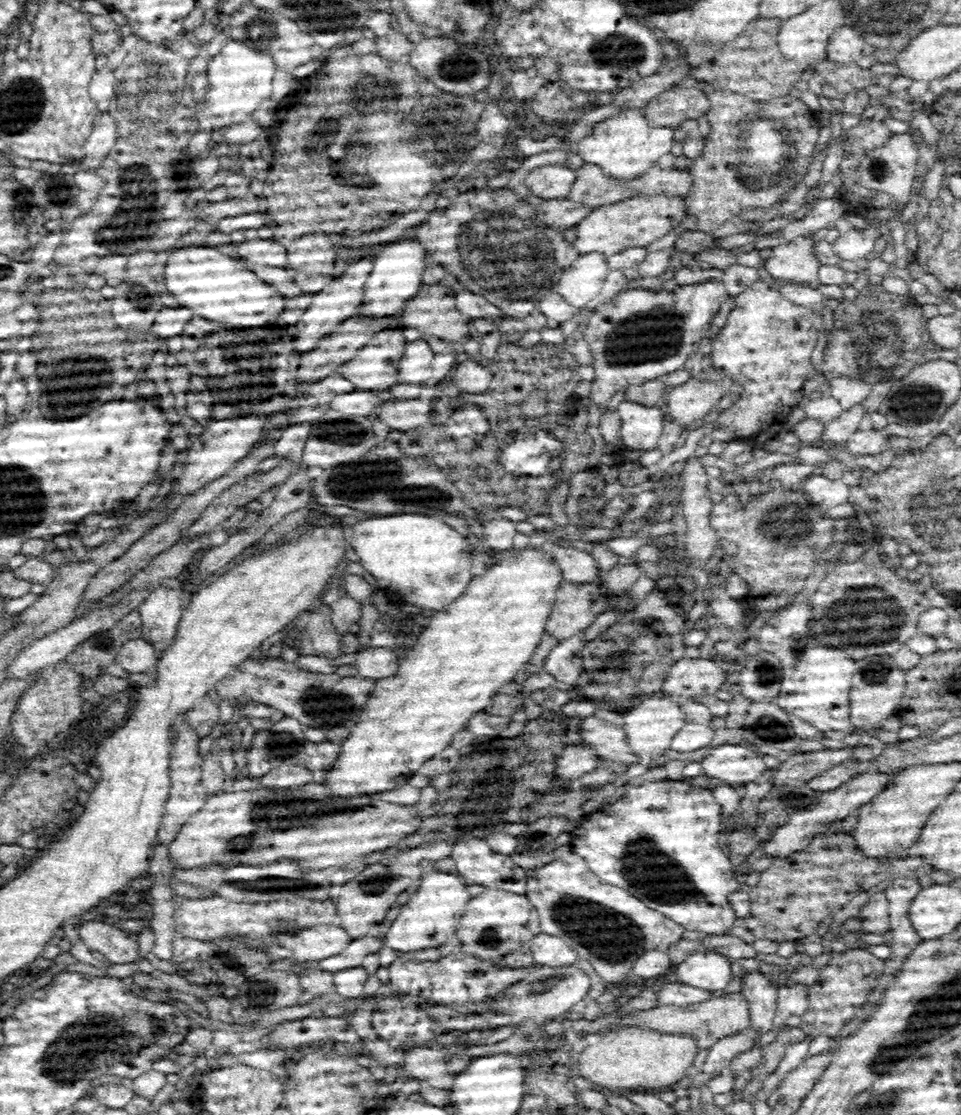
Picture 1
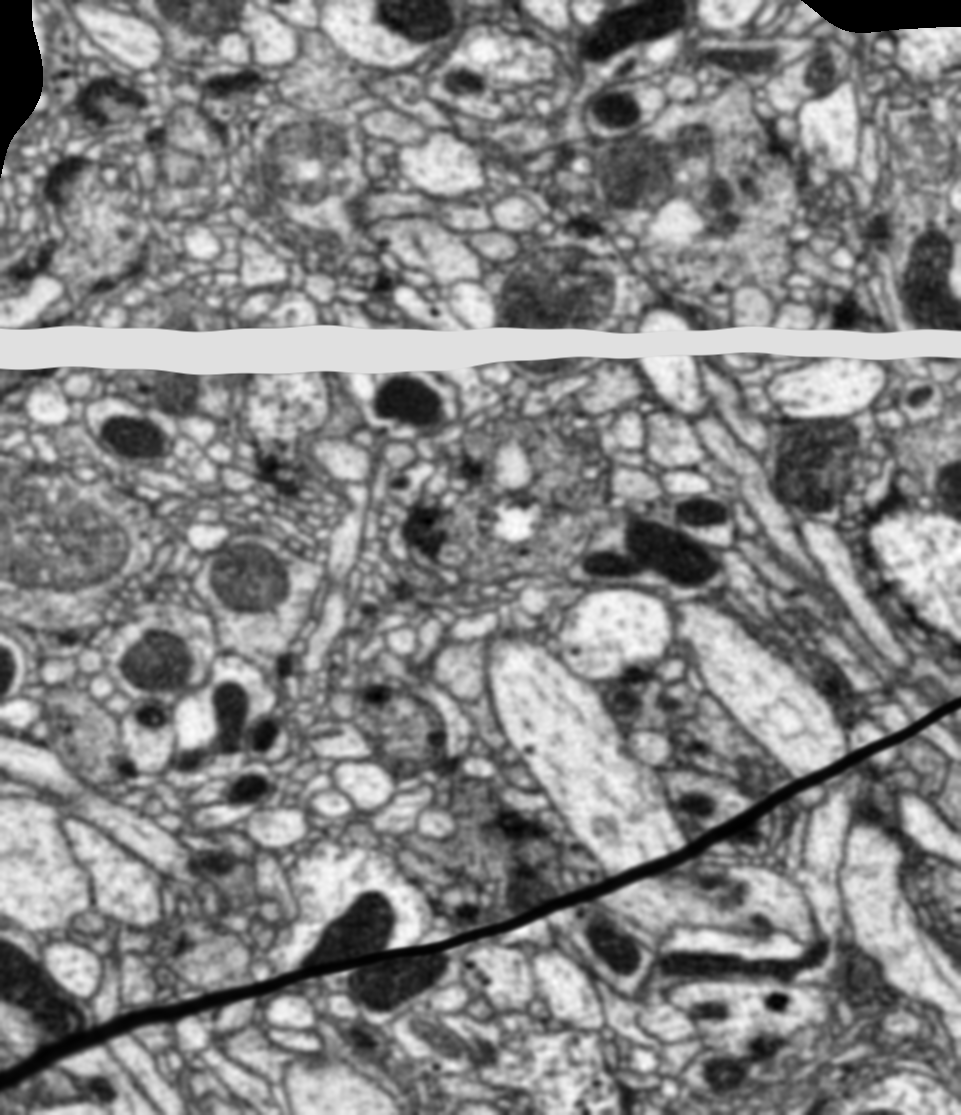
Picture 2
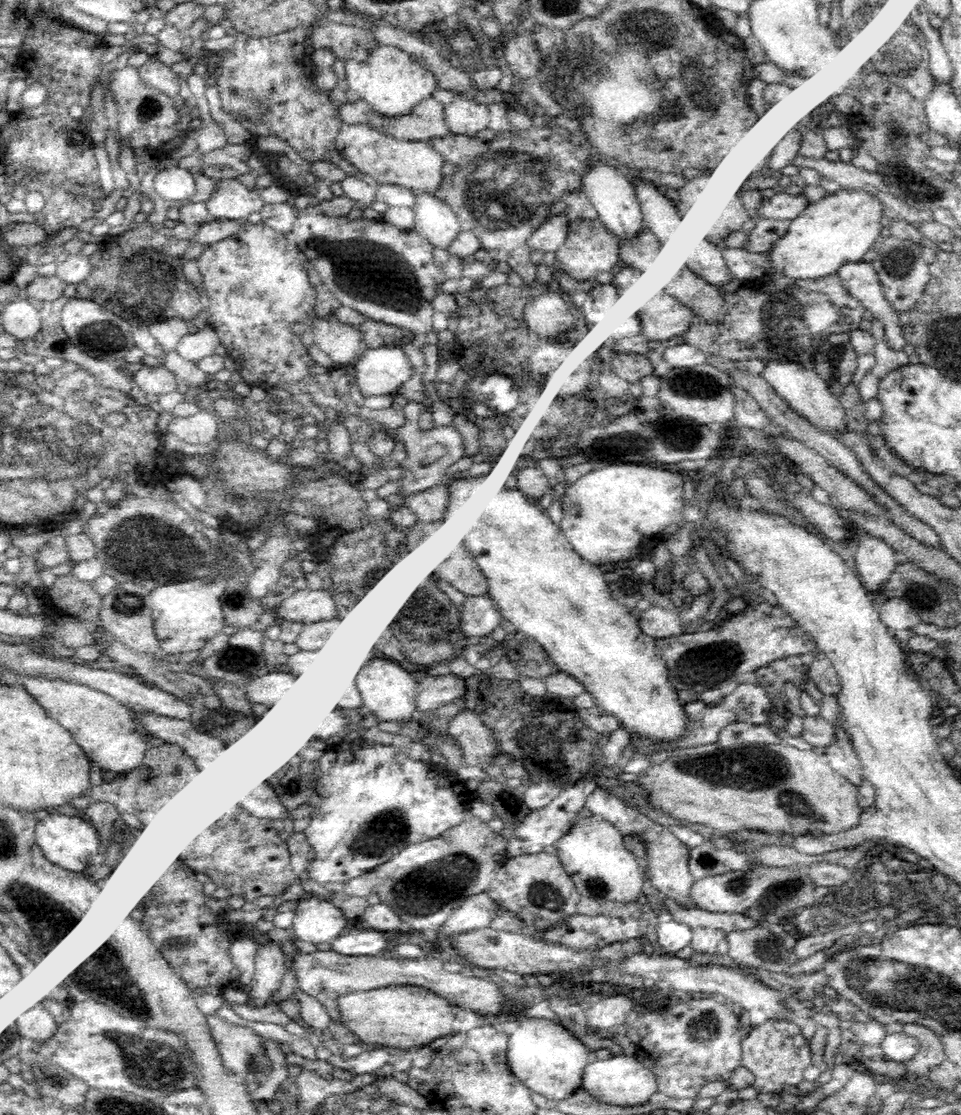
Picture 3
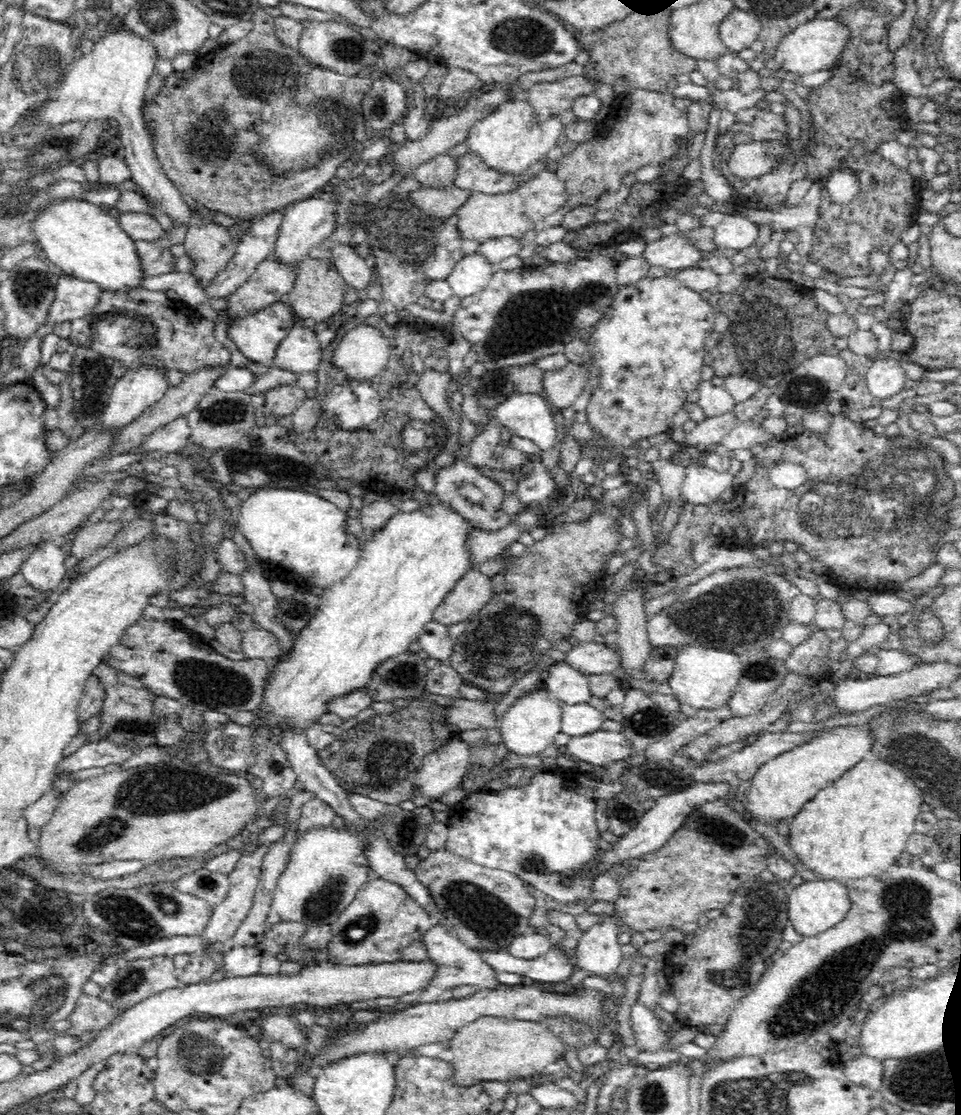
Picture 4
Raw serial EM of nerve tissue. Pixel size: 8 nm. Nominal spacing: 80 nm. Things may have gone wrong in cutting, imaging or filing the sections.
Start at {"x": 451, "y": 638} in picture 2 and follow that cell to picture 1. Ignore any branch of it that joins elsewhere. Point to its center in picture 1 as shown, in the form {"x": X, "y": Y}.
{"x": 576, "y": 566}

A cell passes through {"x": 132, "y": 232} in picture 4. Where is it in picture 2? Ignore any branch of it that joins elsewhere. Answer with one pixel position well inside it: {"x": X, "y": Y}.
{"x": 792, "y": 318}

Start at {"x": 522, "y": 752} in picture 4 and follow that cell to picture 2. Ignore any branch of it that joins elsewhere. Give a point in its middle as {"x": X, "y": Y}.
{"x": 370, "y": 786}

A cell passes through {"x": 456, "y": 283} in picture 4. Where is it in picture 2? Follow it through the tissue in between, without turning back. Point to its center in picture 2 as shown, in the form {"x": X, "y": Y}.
{"x": 472, "y": 303}

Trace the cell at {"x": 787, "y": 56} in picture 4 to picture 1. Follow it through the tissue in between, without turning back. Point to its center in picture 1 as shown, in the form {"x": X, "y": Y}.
{"x": 940, "y": 50}

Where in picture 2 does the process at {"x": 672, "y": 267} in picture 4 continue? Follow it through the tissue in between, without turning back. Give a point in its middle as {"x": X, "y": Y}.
{"x": 259, "y": 268}

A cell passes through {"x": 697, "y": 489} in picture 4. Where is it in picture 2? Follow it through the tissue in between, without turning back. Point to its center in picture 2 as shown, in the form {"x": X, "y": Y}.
{"x": 203, "y": 538}

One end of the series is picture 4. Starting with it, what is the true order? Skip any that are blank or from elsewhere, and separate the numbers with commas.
4, 3, 1, 2

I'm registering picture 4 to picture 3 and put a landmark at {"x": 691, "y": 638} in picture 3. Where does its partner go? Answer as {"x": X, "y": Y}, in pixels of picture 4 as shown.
{"x": 229, "y": 659}

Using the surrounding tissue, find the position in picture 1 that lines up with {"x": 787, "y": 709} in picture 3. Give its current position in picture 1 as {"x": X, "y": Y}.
{"x": 243, "y": 753}

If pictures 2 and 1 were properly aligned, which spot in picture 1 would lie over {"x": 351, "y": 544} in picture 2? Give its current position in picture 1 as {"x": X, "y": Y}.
{"x": 690, "y": 483}

